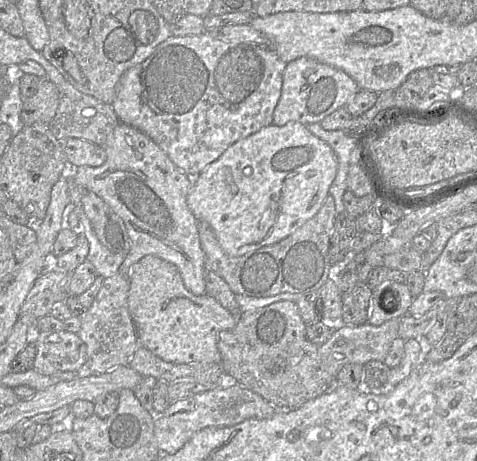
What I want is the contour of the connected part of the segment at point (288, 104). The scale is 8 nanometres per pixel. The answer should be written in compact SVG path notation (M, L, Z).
M307 57L286 64L280 99L274 109L273 124L283 126L290 121L308 125L320 123L340 107L345 107L359 91L357 83L344 71Z

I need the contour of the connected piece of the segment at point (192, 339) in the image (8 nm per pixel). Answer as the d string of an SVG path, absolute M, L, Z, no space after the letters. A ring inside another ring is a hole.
M154 255L133 264L129 276L128 309L136 327L139 346L175 364L221 363L218 333L233 329L239 316L232 315L208 294L196 296L185 286L177 267Z

